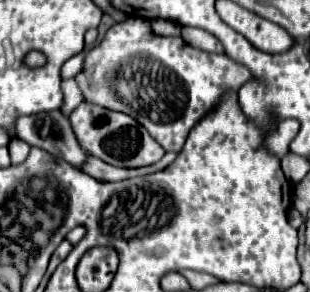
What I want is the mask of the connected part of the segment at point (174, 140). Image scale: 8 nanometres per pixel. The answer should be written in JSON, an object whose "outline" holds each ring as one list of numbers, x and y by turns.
{"outline":[[127,18,125,22,111,26,105,38,85,52,83,70,75,76,75,82,83,92,83,102,129,114,147,128,147,132,163,146,165,152,179,152,189,130,201,120,201,116,209,112,227,90,239,90,249,78,251,72,243,64,231,60,227,54,211,54,193,48,185,44,181,36,157,36,149,20]]}

